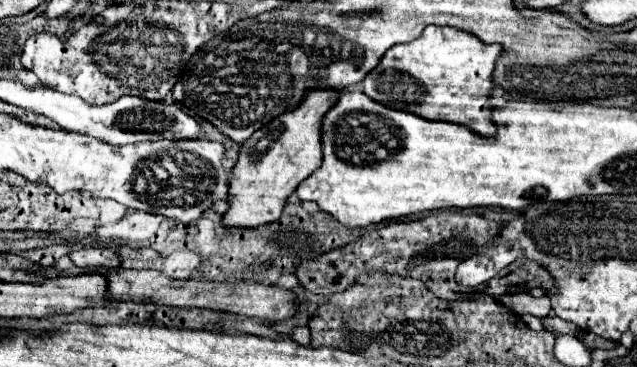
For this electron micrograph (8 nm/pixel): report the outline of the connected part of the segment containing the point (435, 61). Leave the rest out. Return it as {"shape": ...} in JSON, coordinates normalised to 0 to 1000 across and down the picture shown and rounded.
{"shape":[[[675,68],[666,90],[637,117],[612,128],[600,166],[568,221],[571,253],[619,297],[634,297],[669,330],[710,330],[735,346],[754,373],[772,373],[779,341],[769,330],[769,243],[776,172],[788,150],[785,123],[760,123],[744,95],[710,79]]]}

